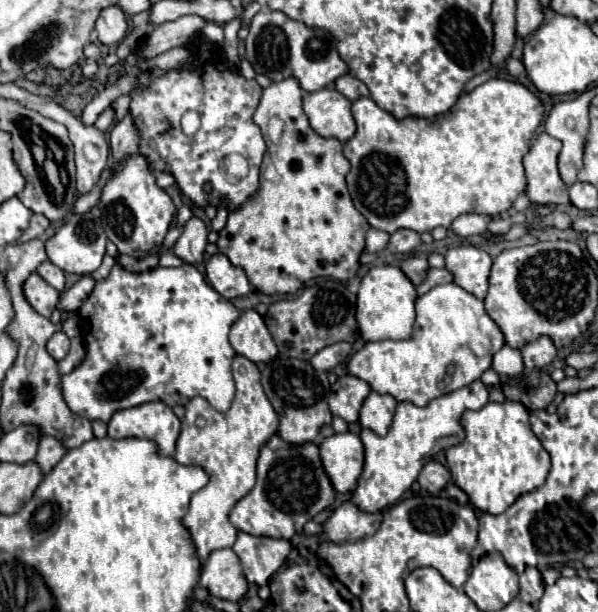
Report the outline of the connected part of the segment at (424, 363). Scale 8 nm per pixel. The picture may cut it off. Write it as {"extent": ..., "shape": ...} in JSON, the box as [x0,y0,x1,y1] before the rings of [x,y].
{"extent":[346,284,504,406],"shape":[[[442,284],[434,286],[434,290],[426,292],[416,300],[416,324],[410,340],[378,340],[366,342],[346,364],[348,374],[364,380],[374,392],[390,394],[398,402],[410,402],[416,406],[426,406],[426,402],[450,394],[474,380],[480,378],[484,370],[490,368],[492,356],[504,346],[504,336],[496,322],[486,314],[484,302],[474,298],[470,292],[460,288],[458,284]]]}

